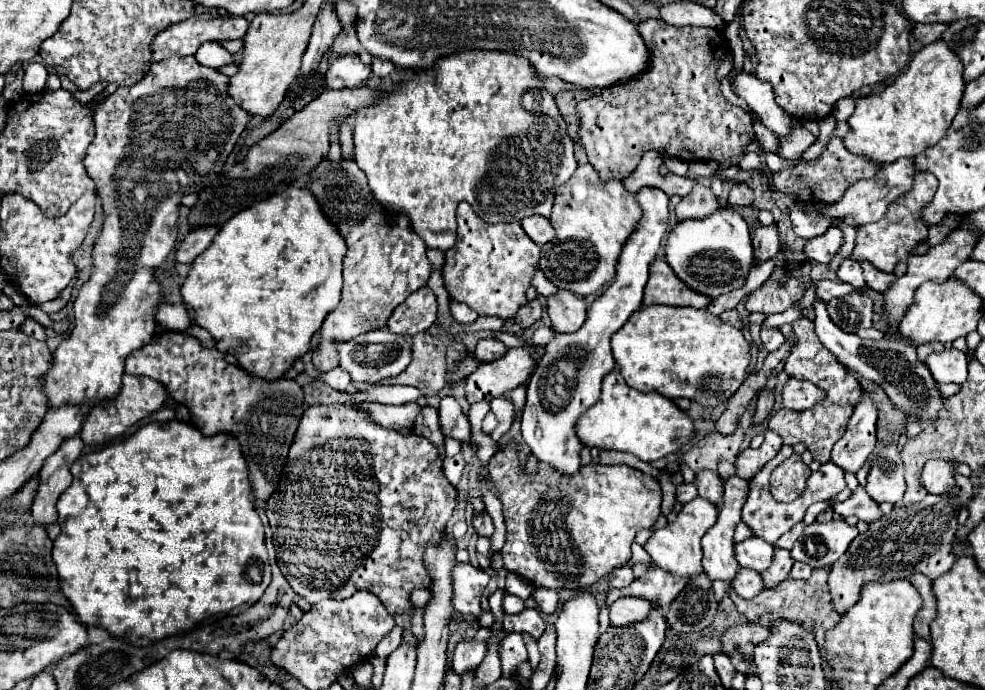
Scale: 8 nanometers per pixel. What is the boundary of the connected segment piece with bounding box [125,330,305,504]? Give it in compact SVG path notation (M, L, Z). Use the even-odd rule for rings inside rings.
M159 332L147 346L131 352L125 362L125 374L133 376L149 376L169 390L173 400L185 404L191 410L191 422L205 434L219 434L219 432L231 432L239 438L239 444L243 448L243 456L249 464L253 492L257 500L263 504L277 492L279 480L283 476L283 466L287 462L289 448L293 444L295 432L299 428L301 416L305 412L303 406L303 390L295 380L279 378L279 380L261 380L257 376L249 376L243 368L227 364L223 354L219 350L207 350L201 346L201 342L185 332Z

